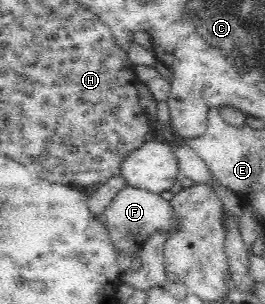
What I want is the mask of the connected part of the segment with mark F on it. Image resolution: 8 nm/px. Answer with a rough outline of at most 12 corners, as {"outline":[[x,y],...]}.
{"outline":[[122,188],[104,214],[117,251],[140,256],[179,220],[160,194]]}

